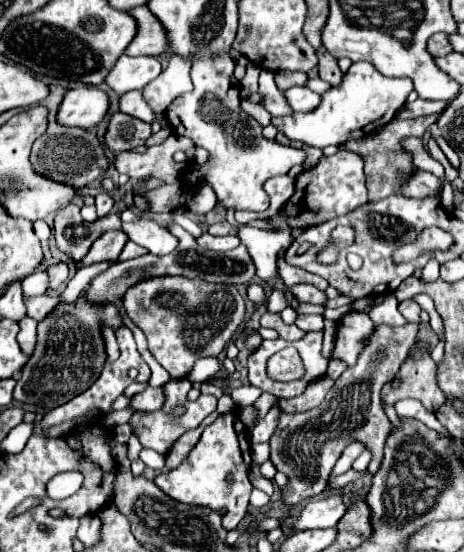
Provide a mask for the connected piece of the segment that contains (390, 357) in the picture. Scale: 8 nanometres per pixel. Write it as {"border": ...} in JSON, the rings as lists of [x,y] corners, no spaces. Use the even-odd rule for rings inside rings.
{"border":[[[380,324],[374,330],[368,346],[360,352],[356,366],[348,368],[334,382],[318,408],[304,414],[280,412],[278,426],[270,438],[270,460],[278,472],[288,476],[288,488],[282,494],[286,506],[302,504],[304,500],[324,492],[332,466],[352,440],[360,440],[372,450],[374,458],[370,462],[370,474],[380,470],[384,442],[392,432],[392,424],[380,406],[380,390],[396,376],[416,340],[418,326],[394,328]]]}

